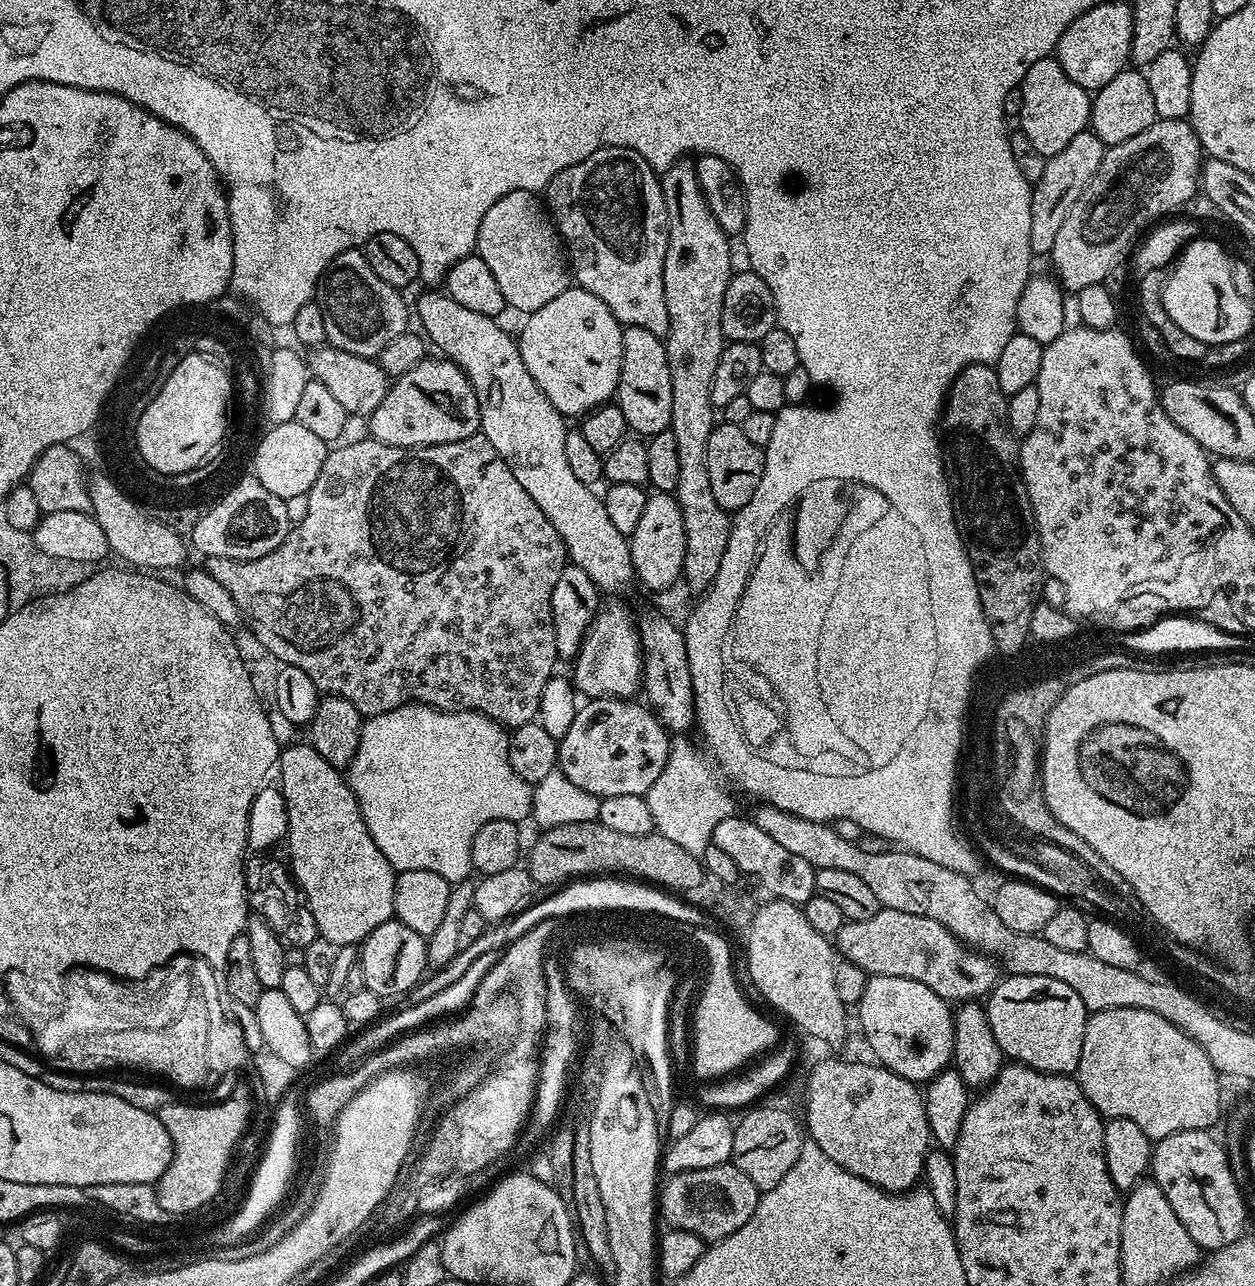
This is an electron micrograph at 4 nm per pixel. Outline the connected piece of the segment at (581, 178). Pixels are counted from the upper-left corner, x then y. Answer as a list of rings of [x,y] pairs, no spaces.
[[[599,148],[594,150],[594,154],[590,154],[590,158],[562,170],[548,183],[546,207],[553,221],[558,225],[560,239],[566,249],[566,255],[570,261],[570,272],[575,283],[590,294],[602,298],[602,302],[606,302],[610,314],[614,314],[614,318],[619,320],[621,325],[650,330],[650,334],[661,338],[667,337],[670,318],[666,314],[666,294],[662,286],[662,270],[664,269],[666,246],[668,245],[668,211],[664,201],[664,186],[661,177],[650,166],[650,162],[646,162],[646,158],[642,158],[642,154],[629,148]]]

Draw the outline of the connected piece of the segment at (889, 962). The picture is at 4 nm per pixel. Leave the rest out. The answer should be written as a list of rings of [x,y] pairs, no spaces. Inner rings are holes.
[[[881,908],[874,918],[849,920],[838,930],[834,944],[843,959],[869,976],[910,978],[930,986],[934,994],[949,1002],[979,1001],[998,983],[998,964],[991,955],[962,943],[942,922],[922,918],[922,914],[906,914],[906,910]]]

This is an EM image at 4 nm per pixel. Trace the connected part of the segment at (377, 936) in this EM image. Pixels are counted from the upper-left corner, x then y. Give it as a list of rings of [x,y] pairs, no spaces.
[[[395,918],[382,922],[382,926],[371,932],[358,949],[359,964],[365,974],[365,986],[381,998],[403,997],[425,978],[430,968],[427,939],[414,934],[410,926]]]

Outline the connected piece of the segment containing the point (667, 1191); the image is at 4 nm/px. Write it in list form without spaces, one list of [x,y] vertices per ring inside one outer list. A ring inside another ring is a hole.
[[[731,1162],[706,1170],[674,1172],[667,1179],[664,1189],[658,1192],[658,1212],[664,1215],[665,1225],[698,1234],[705,1242],[715,1242],[734,1234],[734,1230],[742,1230],[762,1195],[754,1182]]]

